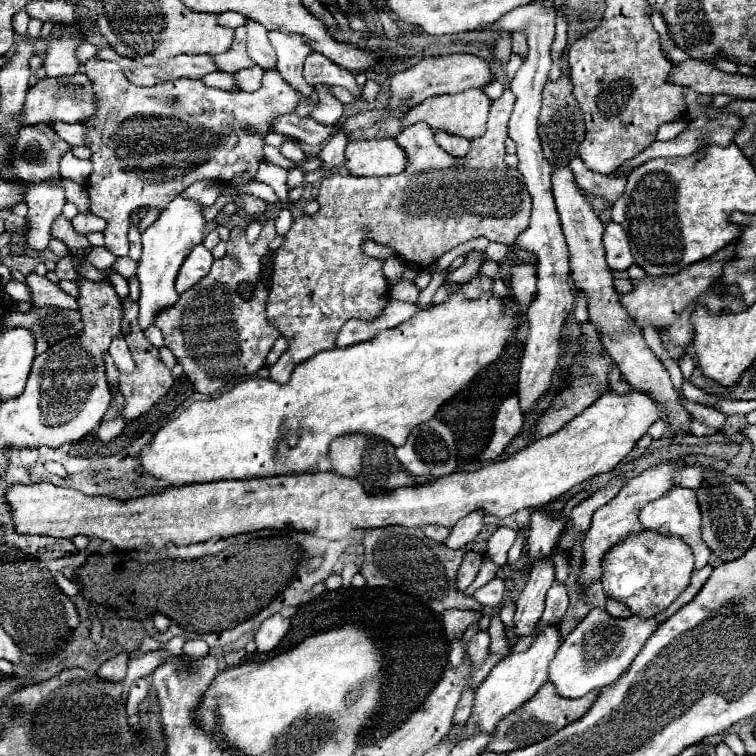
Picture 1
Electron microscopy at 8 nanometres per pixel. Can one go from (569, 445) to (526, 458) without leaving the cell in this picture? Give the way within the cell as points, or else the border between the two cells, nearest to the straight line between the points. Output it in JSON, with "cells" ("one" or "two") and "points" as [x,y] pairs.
{"cells":"one","points":[[549,446]]}

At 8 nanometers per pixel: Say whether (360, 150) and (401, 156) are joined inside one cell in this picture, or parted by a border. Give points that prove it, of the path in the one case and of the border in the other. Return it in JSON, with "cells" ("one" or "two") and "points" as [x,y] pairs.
{"cells":"one","points":[[381,154]]}

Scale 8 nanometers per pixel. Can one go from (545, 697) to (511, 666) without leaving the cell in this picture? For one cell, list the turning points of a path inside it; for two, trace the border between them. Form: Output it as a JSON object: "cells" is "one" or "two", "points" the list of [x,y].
{"cells":"two","points":[[493,734],[495,734],[497,725],[507,715],[521,707],[523,703],[530,701],[531,697],[534,697],[535,693],[548,680]]}

